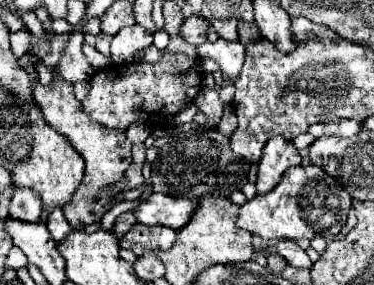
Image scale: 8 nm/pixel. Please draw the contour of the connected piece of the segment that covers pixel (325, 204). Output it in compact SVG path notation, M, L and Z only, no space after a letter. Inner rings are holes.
M311 164L295 166L285 172L283 180L269 194L255 196L241 206L237 226L261 236L263 240L313 240L315 236L335 238L347 222L351 202L351 194L335 178L329 178L329 174L321 168Z

